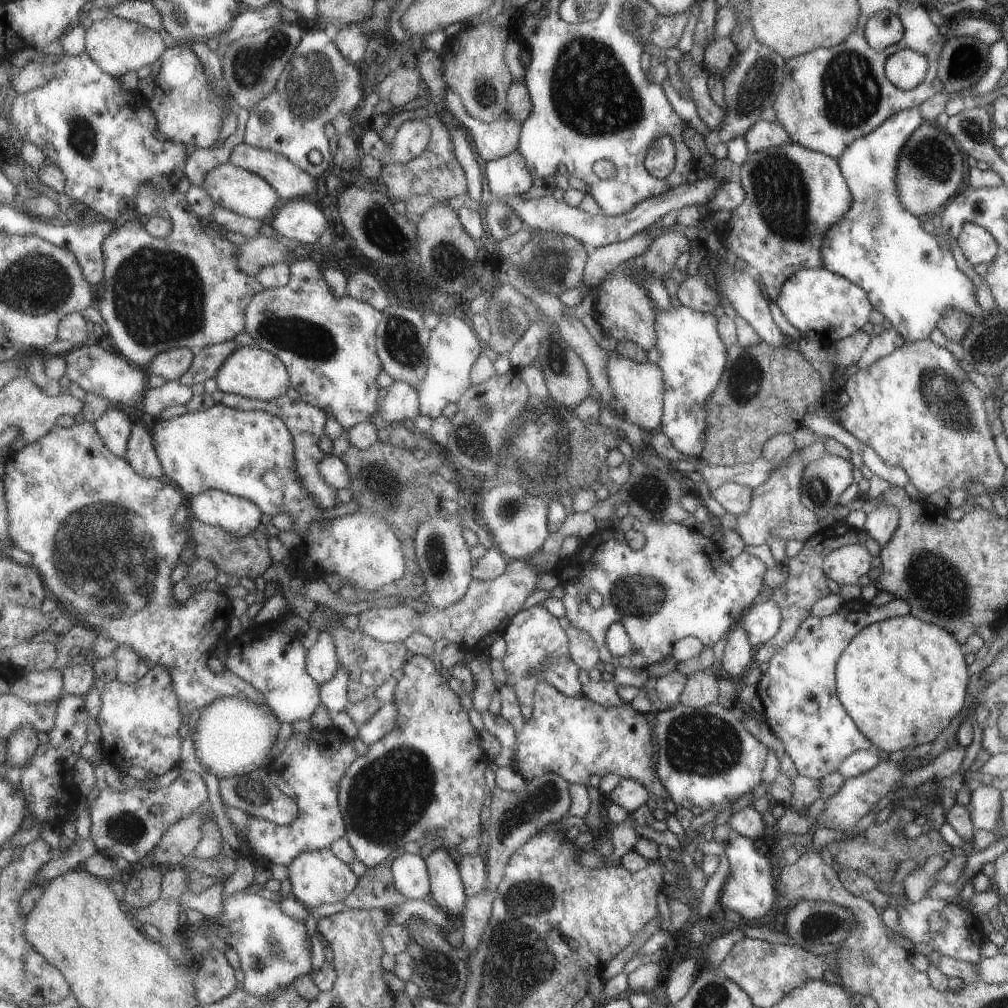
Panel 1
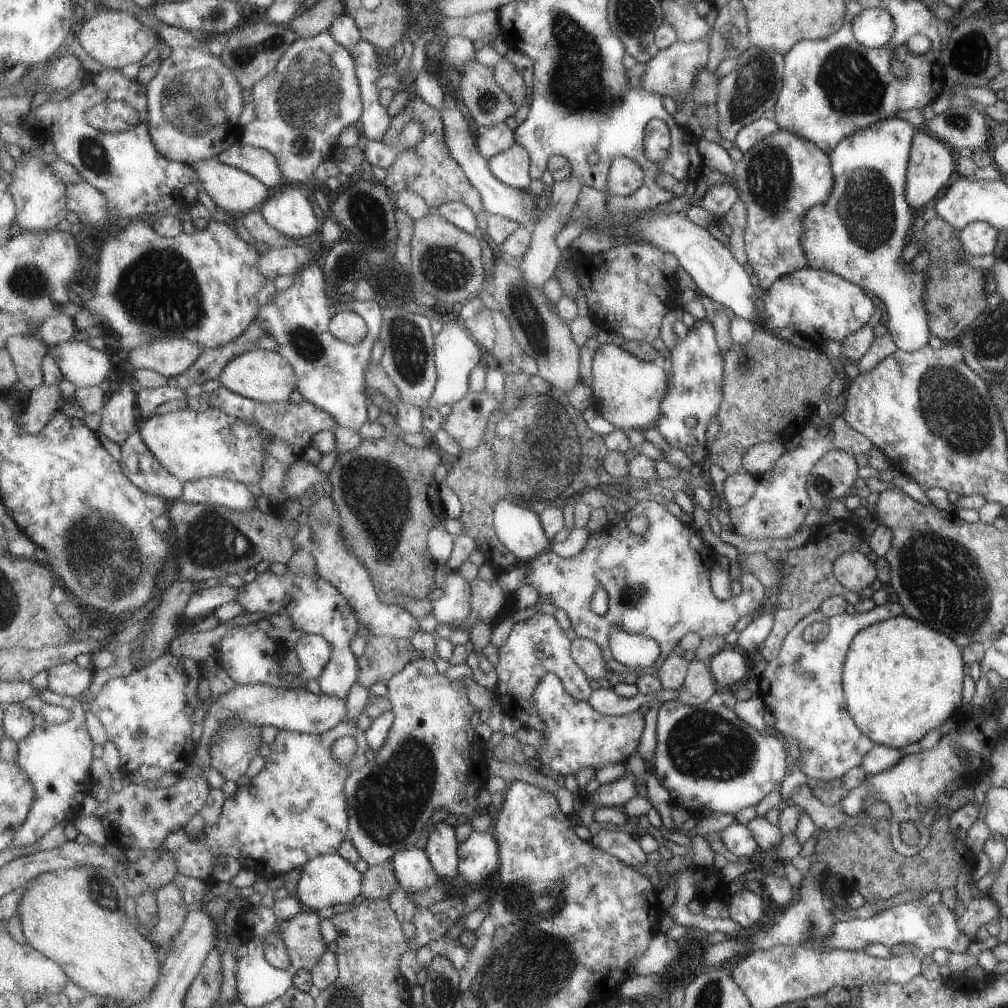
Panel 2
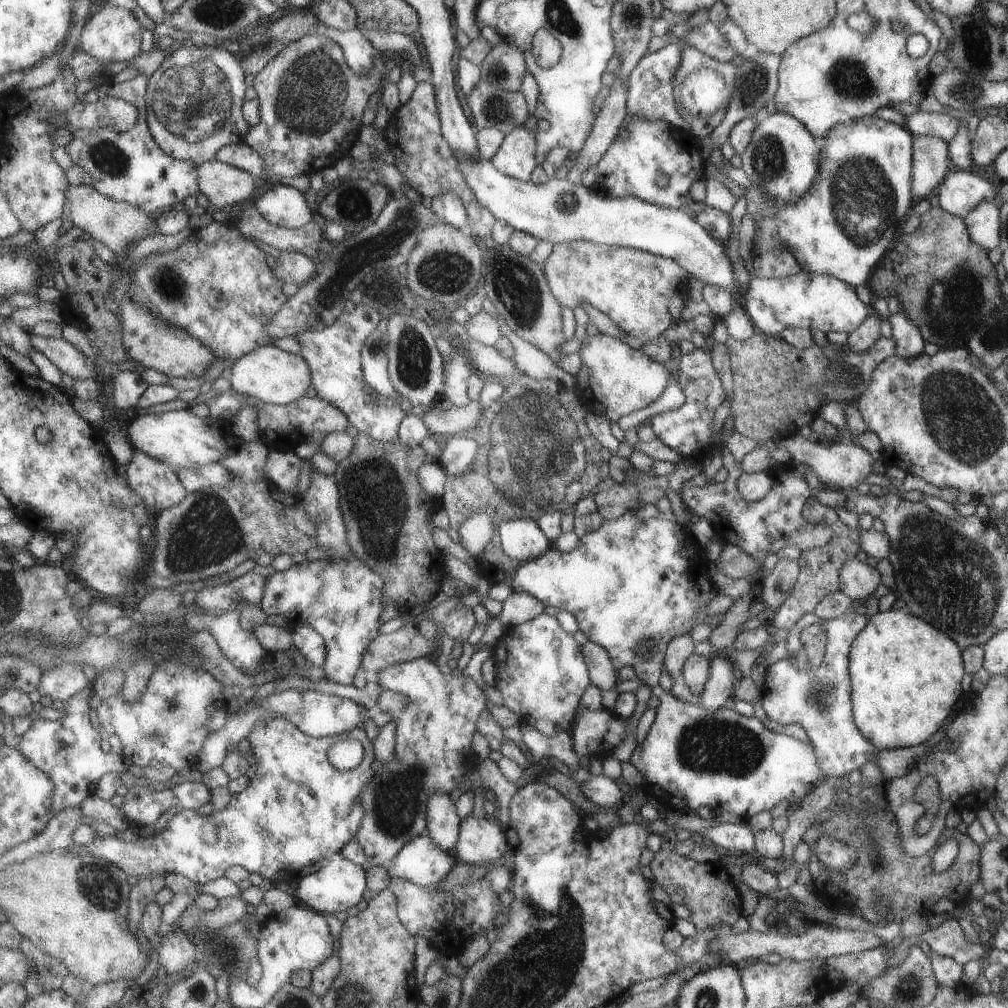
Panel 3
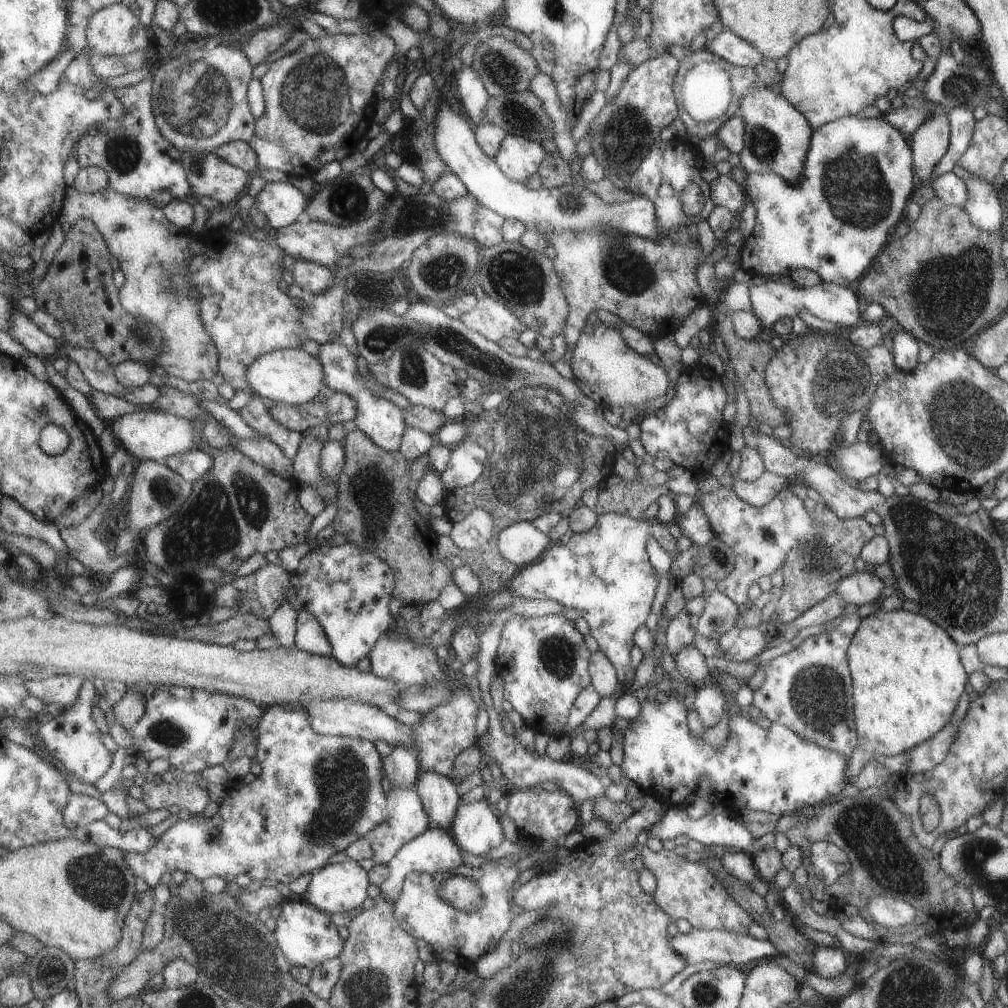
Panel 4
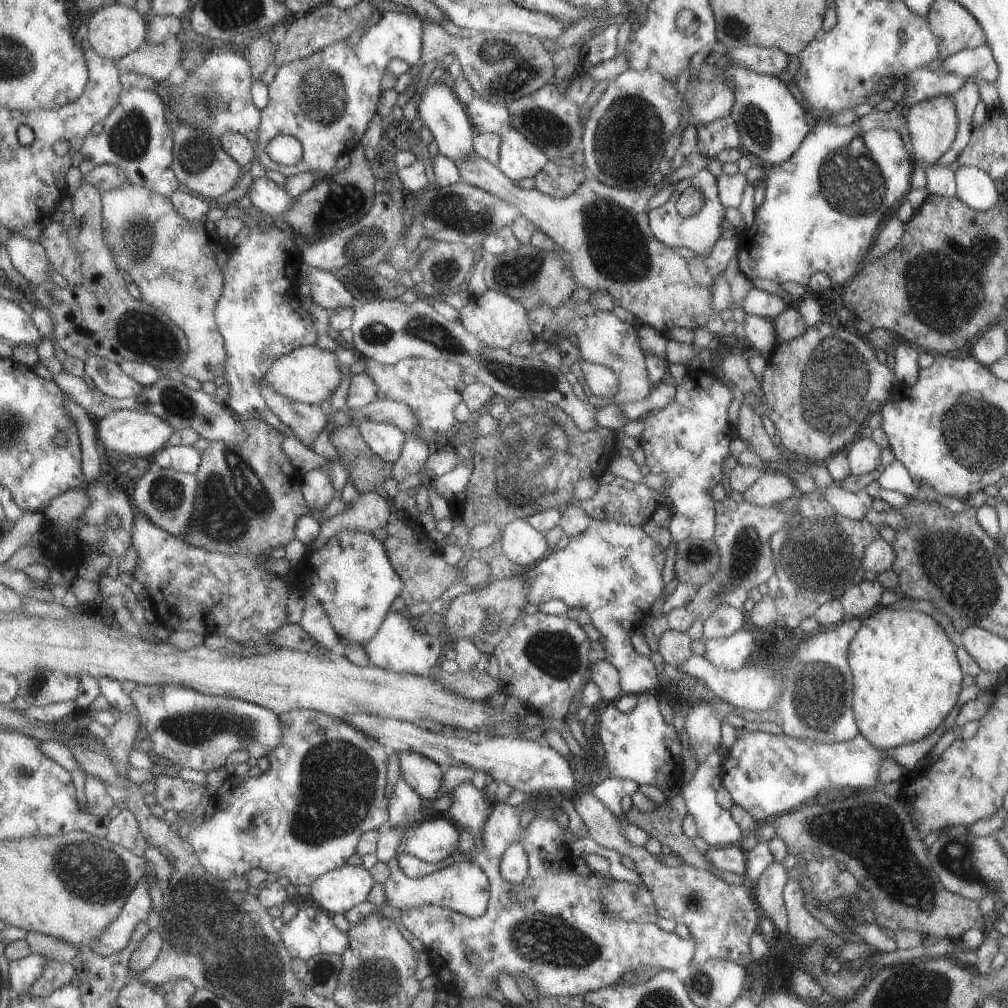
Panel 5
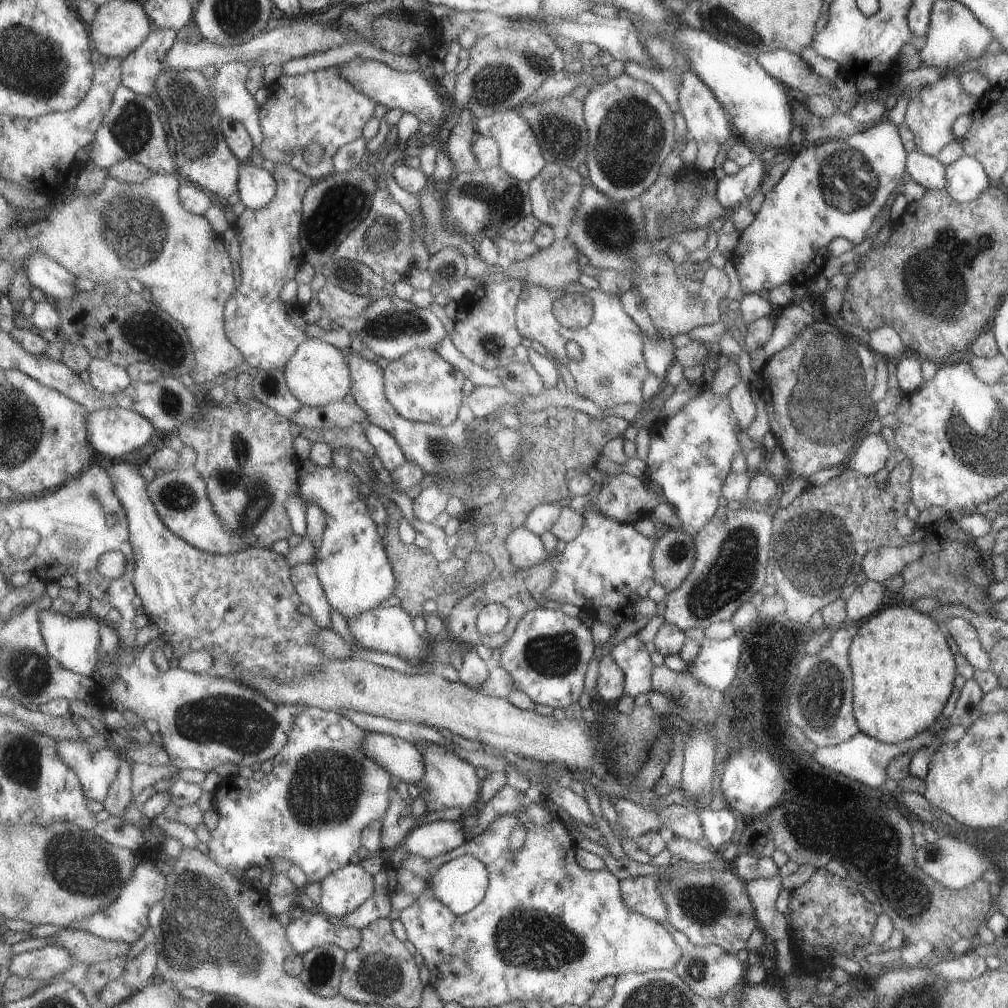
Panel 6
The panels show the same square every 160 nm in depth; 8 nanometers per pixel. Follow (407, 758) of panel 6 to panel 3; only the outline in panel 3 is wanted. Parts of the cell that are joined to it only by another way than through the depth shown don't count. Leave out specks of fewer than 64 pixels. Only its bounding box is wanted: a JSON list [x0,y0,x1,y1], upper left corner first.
[426,792,464,855]

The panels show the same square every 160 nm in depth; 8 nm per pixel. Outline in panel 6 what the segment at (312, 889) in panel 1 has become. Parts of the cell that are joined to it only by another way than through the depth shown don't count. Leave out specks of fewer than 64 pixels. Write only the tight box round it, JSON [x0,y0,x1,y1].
[318,862,375,917]

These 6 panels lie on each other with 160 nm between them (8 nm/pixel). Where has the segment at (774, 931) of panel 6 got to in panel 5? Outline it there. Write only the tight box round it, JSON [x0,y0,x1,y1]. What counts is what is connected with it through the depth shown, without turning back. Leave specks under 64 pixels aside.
[756,860,789,934]

